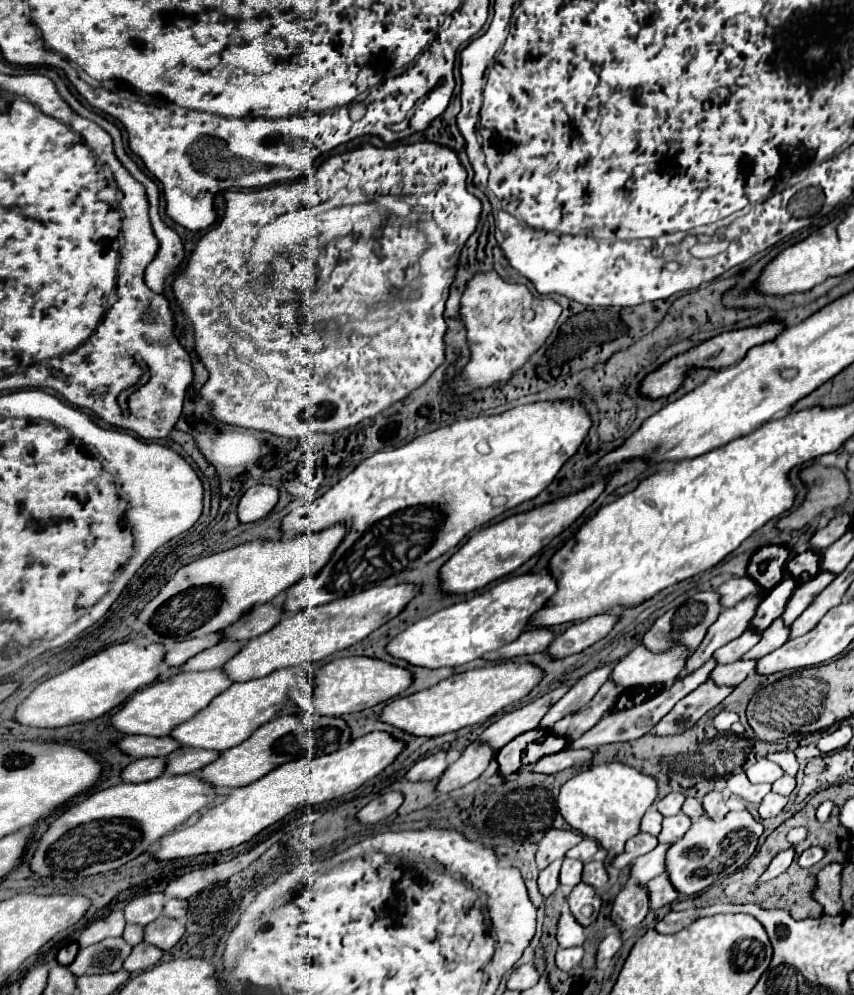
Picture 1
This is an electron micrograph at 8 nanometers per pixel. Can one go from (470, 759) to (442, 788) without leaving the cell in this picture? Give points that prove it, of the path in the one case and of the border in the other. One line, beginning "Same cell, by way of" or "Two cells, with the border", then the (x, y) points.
Same cell, by way of (457, 772)

